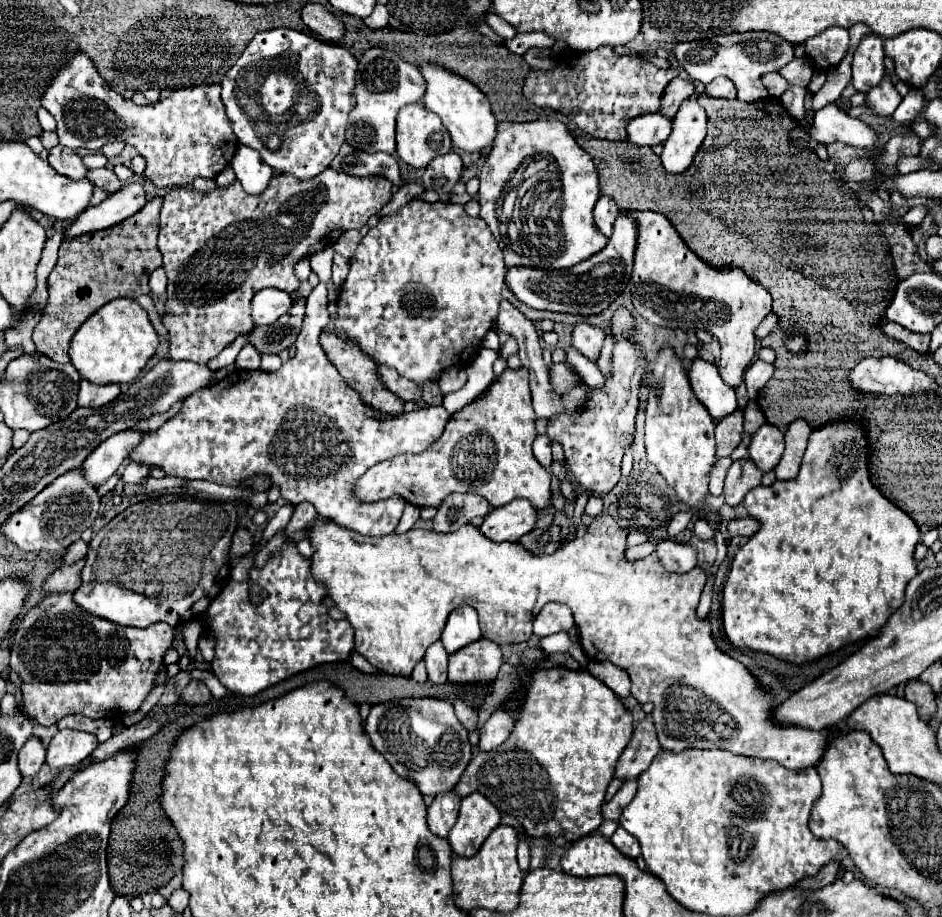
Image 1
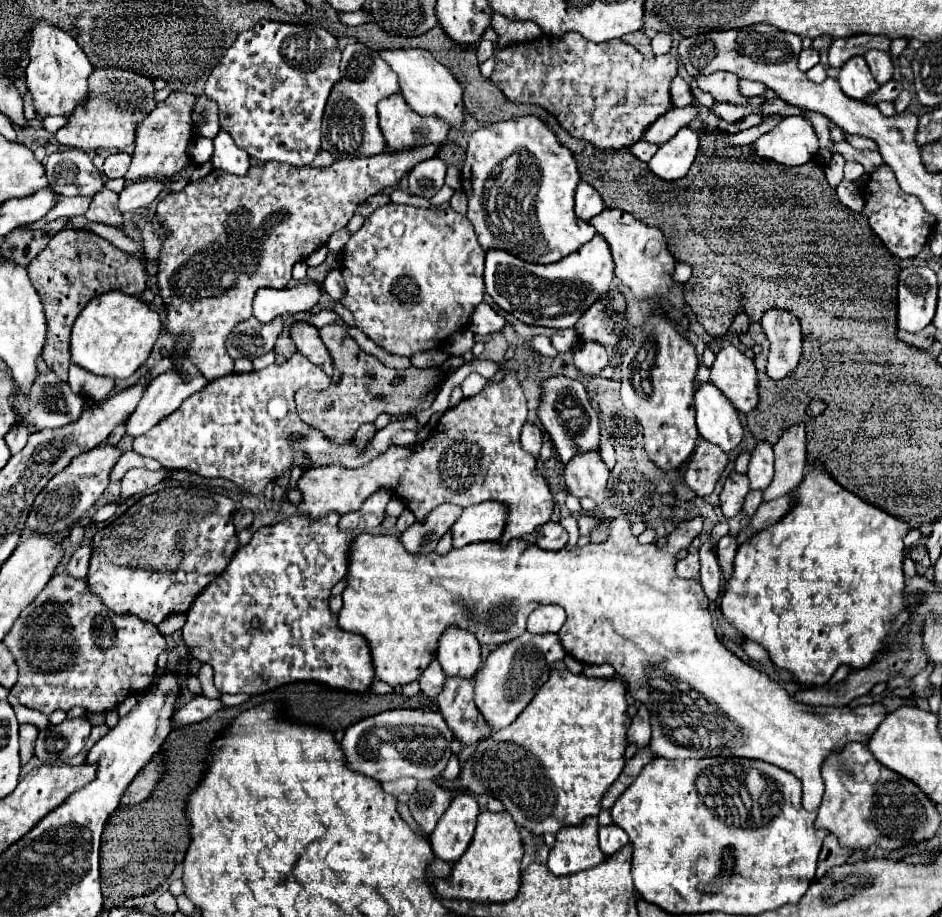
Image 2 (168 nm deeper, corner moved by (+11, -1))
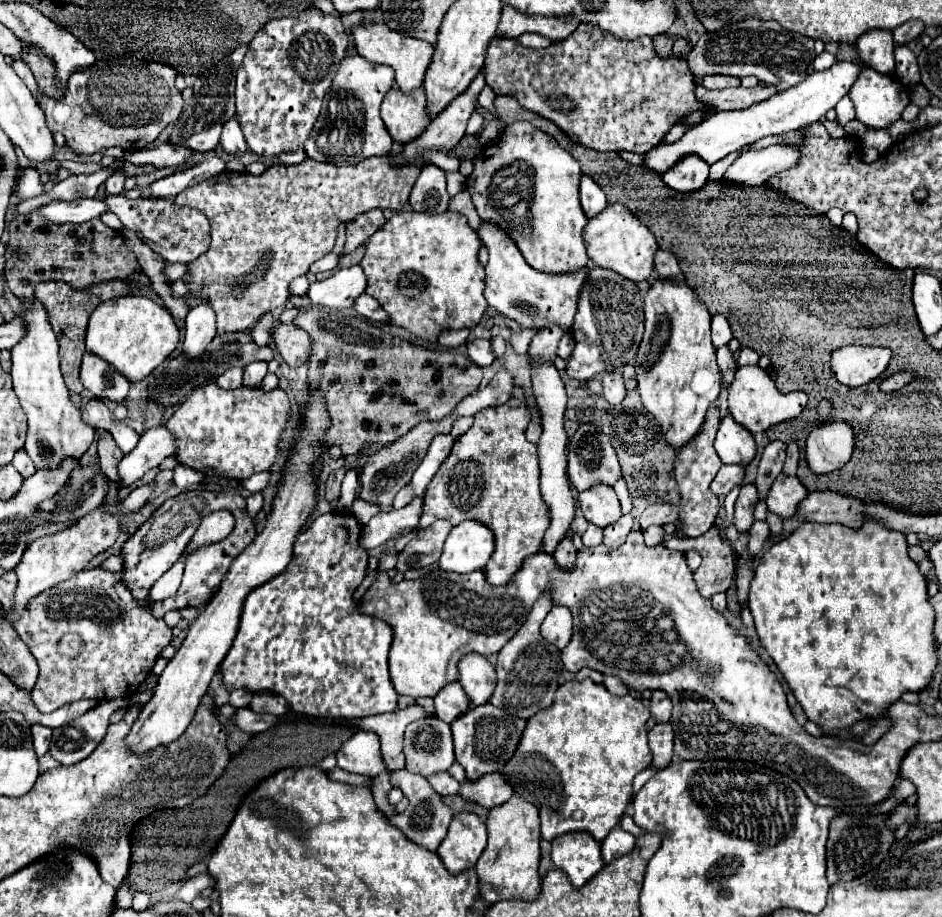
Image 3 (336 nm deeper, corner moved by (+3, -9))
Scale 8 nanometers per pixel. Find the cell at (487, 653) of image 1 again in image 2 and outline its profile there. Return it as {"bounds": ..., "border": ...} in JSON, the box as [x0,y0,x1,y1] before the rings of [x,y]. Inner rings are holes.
{"bounds":[436,677,490,745],"border":[[[446,677],[436,701],[454,737],[462,743],[470,745],[490,737],[490,729],[486,729],[486,723],[474,705],[474,679]]]}

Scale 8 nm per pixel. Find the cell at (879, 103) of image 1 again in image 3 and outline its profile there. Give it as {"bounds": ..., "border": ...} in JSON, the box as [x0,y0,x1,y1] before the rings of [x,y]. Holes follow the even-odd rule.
{"bounds":[858,29,894,73],"border":[[[872,29],[858,37],[858,59],[878,73],[894,73],[894,37],[888,29]]]}

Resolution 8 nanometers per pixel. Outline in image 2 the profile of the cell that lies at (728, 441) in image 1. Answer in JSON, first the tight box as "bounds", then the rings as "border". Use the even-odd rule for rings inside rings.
{"bounds":[682,439,728,495],"border":[[[700,439],[692,459],[688,461],[688,465],[682,469],[684,481],[688,483],[688,487],[698,495],[710,495],[714,491],[714,485],[718,481],[718,477],[722,475],[724,467],[728,463],[728,453],[724,453],[718,445]]]}

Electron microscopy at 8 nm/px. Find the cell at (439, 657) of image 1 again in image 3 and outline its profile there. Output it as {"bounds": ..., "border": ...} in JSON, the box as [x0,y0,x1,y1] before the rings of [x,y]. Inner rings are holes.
{"bounds":[434,683,470,723],"border":[[[452,683],[452,685],[446,685],[446,689],[442,689],[434,697],[434,705],[436,705],[436,715],[442,721],[452,723],[454,719],[458,719],[470,709],[470,699],[466,697],[460,683]]]}

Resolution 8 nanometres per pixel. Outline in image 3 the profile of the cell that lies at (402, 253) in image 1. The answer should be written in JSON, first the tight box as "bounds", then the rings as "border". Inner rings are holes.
{"bounds":[360,211,488,343],"border":[[[398,211],[390,221],[384,223],[378,233],[370,237],[366,243],[366,253],[360,267],[366,273],[366,293],[382,303],[388,309],[392,323],[396,327],[408,329],[410,333],[436,343],[440,331],[446,329],[462,329],[476,327],[486,313],[488,305],[484,299],[484,267],[478,261],[480,237],[468,225],[466,217],[454,211],[446,211],[440,215],[414,213],[414,211]]]}

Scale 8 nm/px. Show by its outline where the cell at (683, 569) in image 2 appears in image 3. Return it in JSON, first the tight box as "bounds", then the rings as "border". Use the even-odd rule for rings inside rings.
{"bounds":[663,527,734,597],"border":[[[712,527],[708,533],[696,538],[681,539],[676,536],[663,541],[663,545],[680,552],[696,550],[702,555],[702,565],[694,571],[694,581],[704,597],[726,591],[734,577],[734,549],[722,541],[720,529]]]}

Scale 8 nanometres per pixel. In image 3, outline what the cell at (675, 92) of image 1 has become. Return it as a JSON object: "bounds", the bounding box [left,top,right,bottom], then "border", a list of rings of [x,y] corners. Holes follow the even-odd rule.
{"bounds":[696,85,776,111],"border":[[[702,85],[696,87],[696,97],[702,103],[708,103],[716,107],[718,111],[732,111],[732,109],[746,109],[758,101],[764,101],[768,97],[776,95],[774,85],[758,85],[754,89],[736,87],[736,89],[722,89],[722,91],[708,91],[702,89]]]}

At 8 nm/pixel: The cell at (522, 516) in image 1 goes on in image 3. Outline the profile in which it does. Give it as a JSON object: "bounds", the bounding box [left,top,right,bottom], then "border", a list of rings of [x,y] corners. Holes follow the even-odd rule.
{"bounds":[438,521,494,573],"border":[[[462,521],[450,529],[438,565],[444,571],[472,573],[486,567],[490,553],[494,553],[494,535],[490,529],[478,521]]]}

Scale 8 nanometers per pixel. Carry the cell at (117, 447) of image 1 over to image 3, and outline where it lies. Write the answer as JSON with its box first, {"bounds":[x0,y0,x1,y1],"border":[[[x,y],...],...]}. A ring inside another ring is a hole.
{"bounds":[184,303,216,359],"border":[[[198,303],[190,309],[186,317],[186,339],[184,339],[184,353],[194,359],[198,353],[210,345],[216,337],[216,317],[214,309],[208,303]]]}

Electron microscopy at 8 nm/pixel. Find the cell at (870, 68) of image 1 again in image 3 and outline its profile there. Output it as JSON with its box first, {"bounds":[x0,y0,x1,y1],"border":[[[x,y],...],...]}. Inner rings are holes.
{"bounds":[848,67,908,129],"border":[[[868,67],[862,69],[848,95],[854,101],[856,119],[862,121],[866,127],[882,129],[900,119],[900,109],[896,111],[892,107],[892,101],[896,103],[900,95],[908,97],[908,87],[902,85],[900,91],[900,83],[894,77],[882,75]]]}

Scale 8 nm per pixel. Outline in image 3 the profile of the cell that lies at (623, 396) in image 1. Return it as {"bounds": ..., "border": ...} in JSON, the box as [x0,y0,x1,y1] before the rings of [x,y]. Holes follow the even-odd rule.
{"bounds":[578,485,620,527],"border":[[[596,485],[594,489],[578,493],[578,505],[582,509],[582,515],[588,523],[594,523],[598,527],[612,525],[620,519],[620,503],[612,487],[608,485]]]}

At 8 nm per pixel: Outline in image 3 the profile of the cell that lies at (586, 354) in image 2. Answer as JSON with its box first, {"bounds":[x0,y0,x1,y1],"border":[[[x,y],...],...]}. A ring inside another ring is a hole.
{"bounds":[602,373,626,405],"border":[[[604,373],[602,377],[602,383],[604,383],[604,399],[610,403],[610,405],[618,405],[624,401],[626,397],[626,387],[624,387],[624,379],[620,373]]]}

